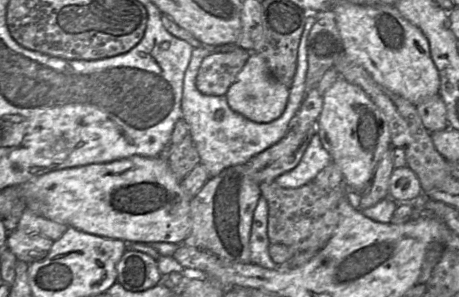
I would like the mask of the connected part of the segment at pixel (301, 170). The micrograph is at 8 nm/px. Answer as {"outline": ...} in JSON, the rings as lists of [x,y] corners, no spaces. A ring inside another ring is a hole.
{"outline":[[[315,134],[298,165],[280,175],[275,182],[282,188],[299,188],[312,182],[316,175],[331,162],[330,154],[323,148],[318,134]]]}

